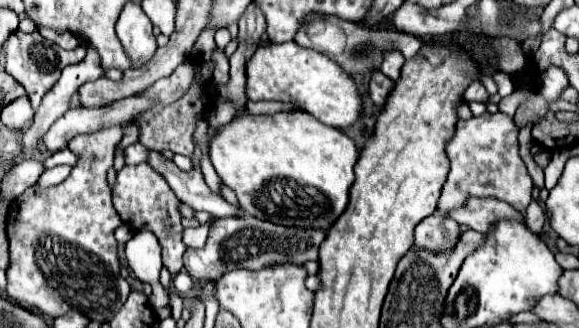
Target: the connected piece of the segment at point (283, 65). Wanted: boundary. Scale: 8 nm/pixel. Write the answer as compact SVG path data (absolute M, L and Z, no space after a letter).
M295 41L259 45L247 63L247 97L251 101L283 101L313 113L321 123L347 129L363 115L363 101L357 83L329 57L305 49Z

